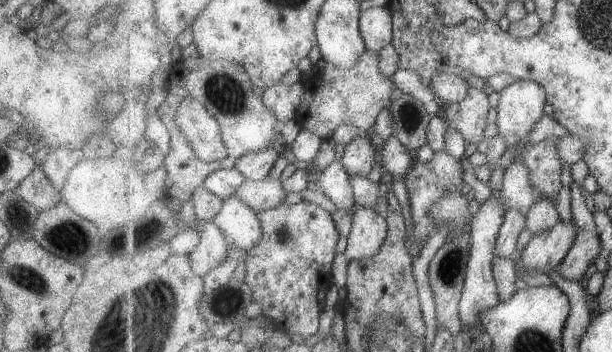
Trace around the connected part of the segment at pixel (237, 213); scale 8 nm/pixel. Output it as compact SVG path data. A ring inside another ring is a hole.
M240 194L225 200L224 209L214 221L246 253L258 246L264 238L260 212L248 206Z

